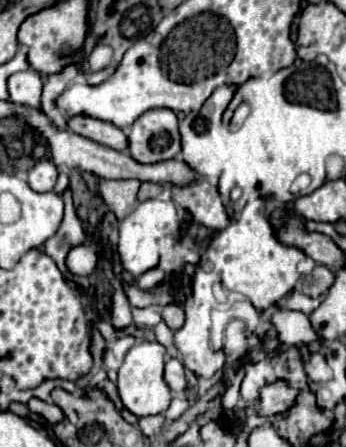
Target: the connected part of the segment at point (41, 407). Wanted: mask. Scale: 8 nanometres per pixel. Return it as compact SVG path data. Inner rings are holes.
M32 398L32 400L28 402L28 408L30 408L34 414L42 416L48 424L58 424L58 422L64 418L64 414L60 412L60 408L58 408L56 404L48 404L48 402L42 402L42 400L38 400L38 398Z

